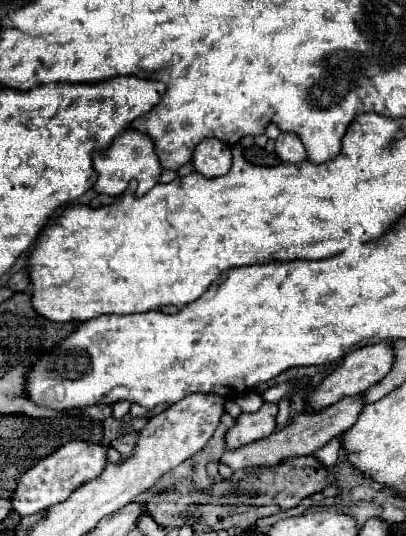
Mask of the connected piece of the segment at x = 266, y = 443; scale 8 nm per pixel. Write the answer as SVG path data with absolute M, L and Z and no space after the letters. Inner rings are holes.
M358 394L358 396L342 398L340 402L328 406L326 410L322 410L318 414L300 412L294 418L294 424L290 424L288 428L284 428L284 430L280 430L280 432L276 432L268 438L262 438L258 442L252 442L248 446L242 446L242 448L236 448L236 450L226 450L220 458L220 462L230 466L232 470L240 470L240 468L248 468L248 466L272 466L274 462L282 462L282 458L312 454L314 450L322 448L332 438L340 436L348 428L352 428L358 420L360 412L362 412L362 406L364 406L364 400L362 400L362 394Z

